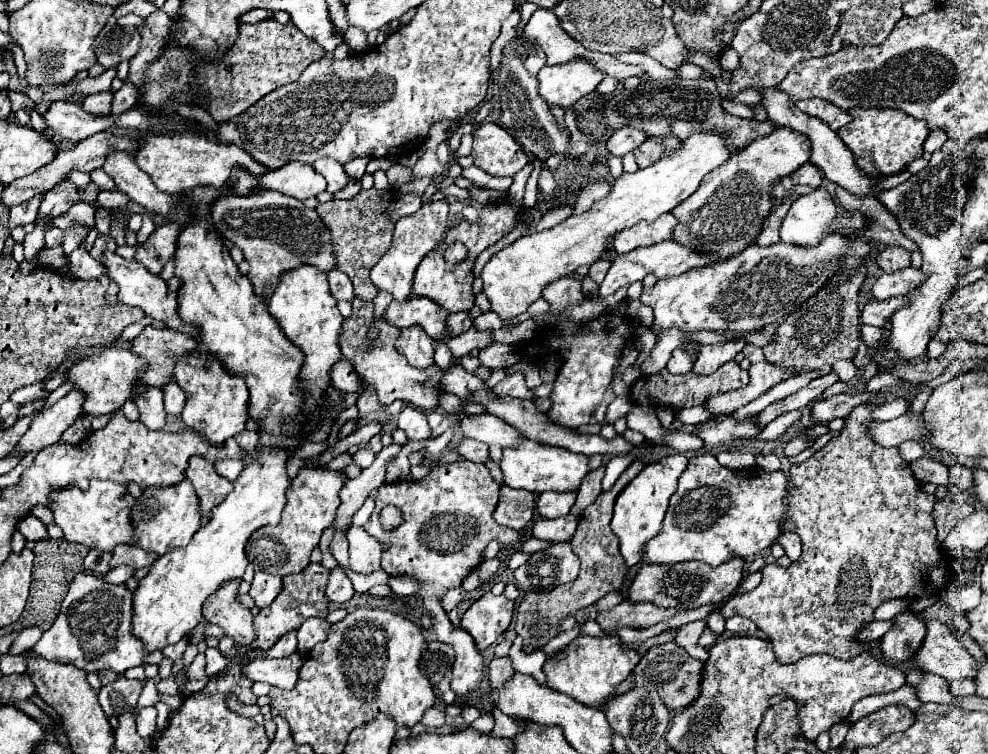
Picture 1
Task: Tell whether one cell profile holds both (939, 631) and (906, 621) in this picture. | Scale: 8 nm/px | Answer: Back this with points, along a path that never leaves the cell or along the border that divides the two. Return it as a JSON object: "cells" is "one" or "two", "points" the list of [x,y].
{"cells":"two","points":[[908,607],[910,611],[922,617],[926,626],[925,639],[919,651],[916,651],[916,654],[908,662]]}

